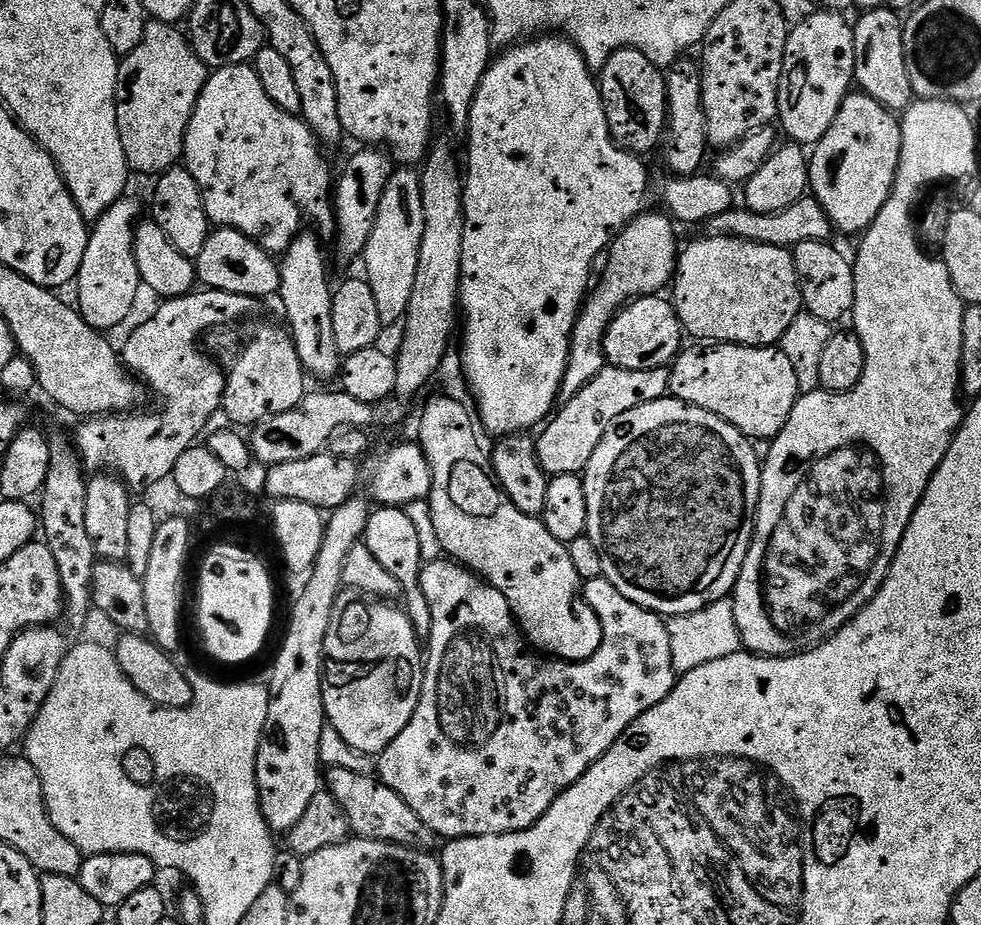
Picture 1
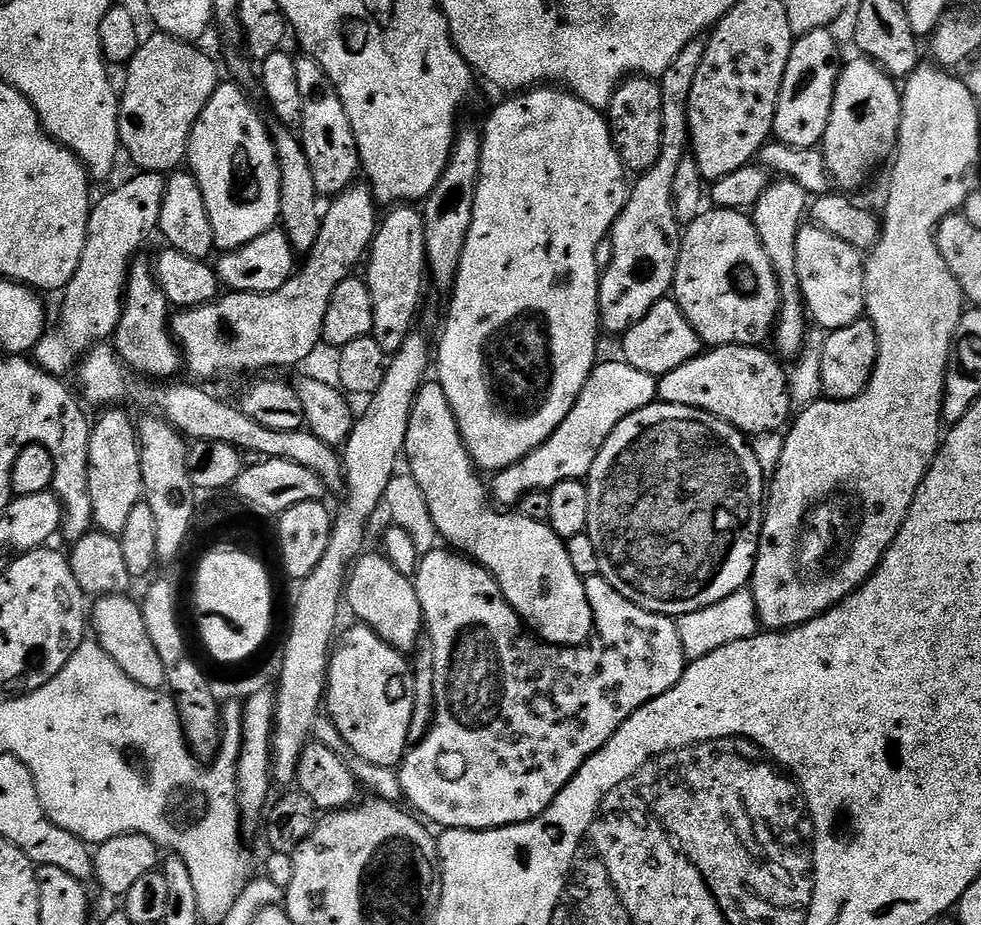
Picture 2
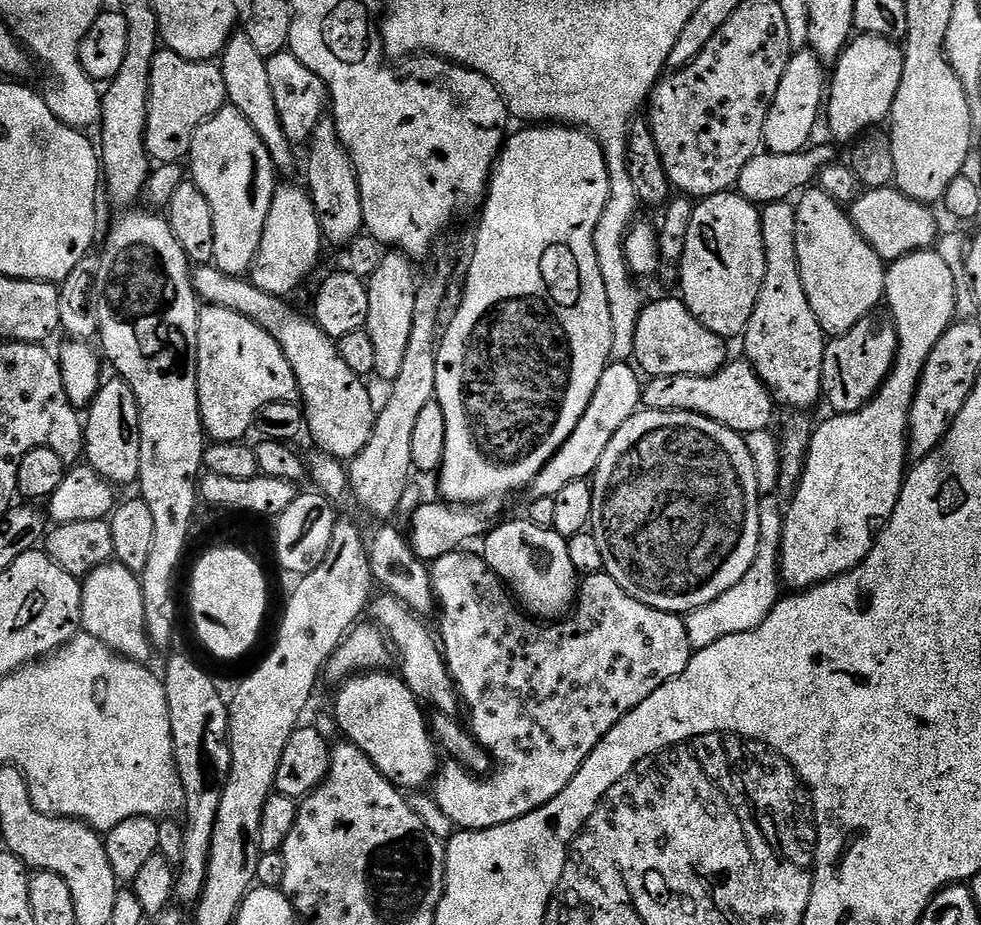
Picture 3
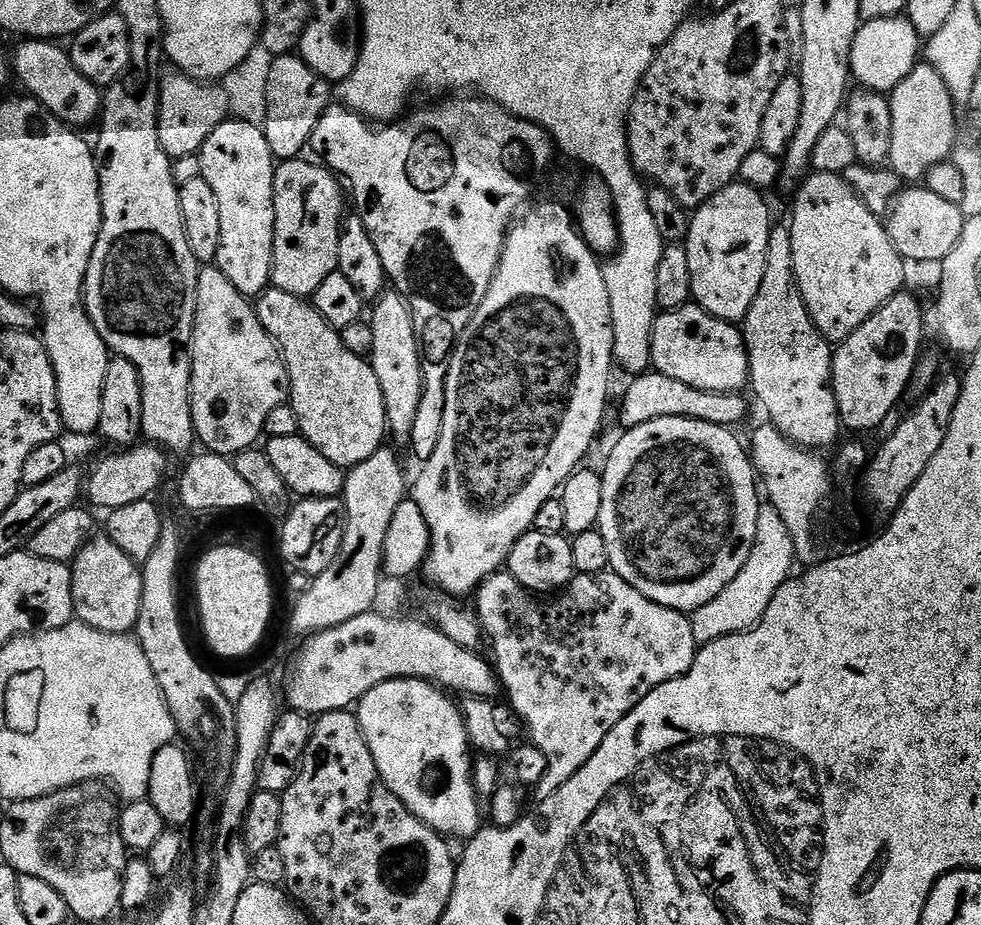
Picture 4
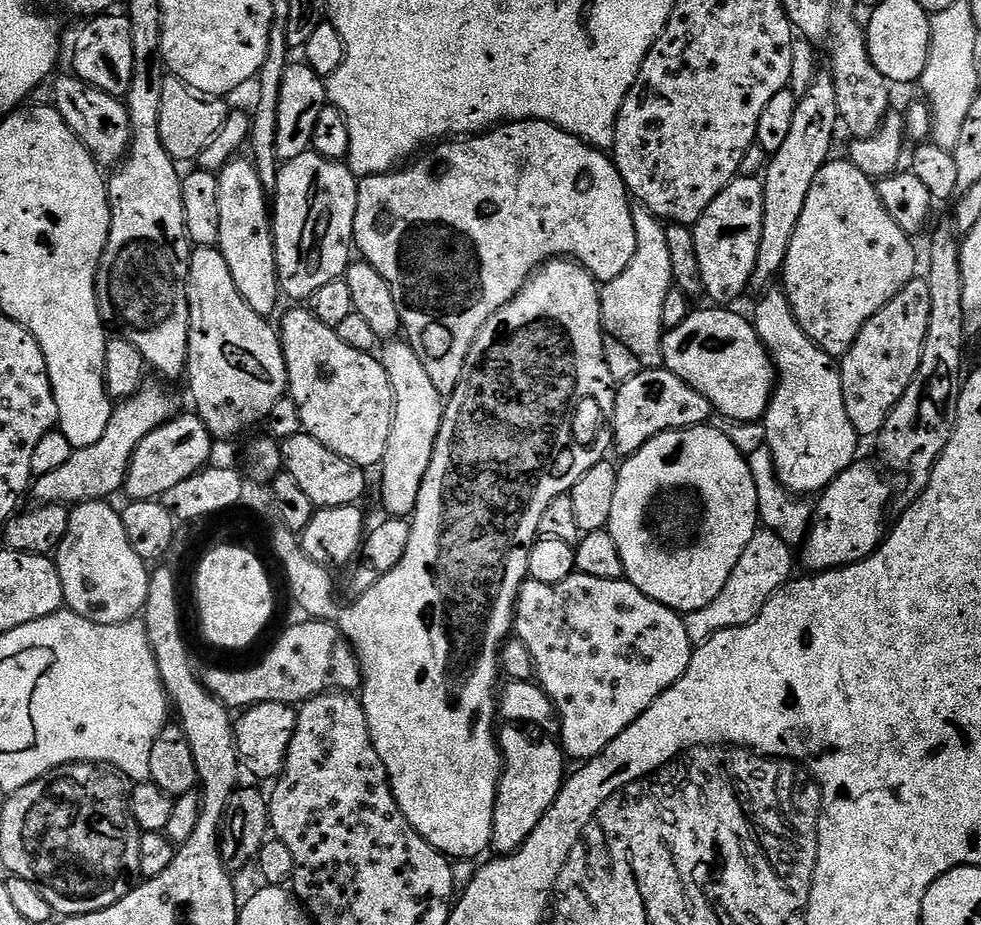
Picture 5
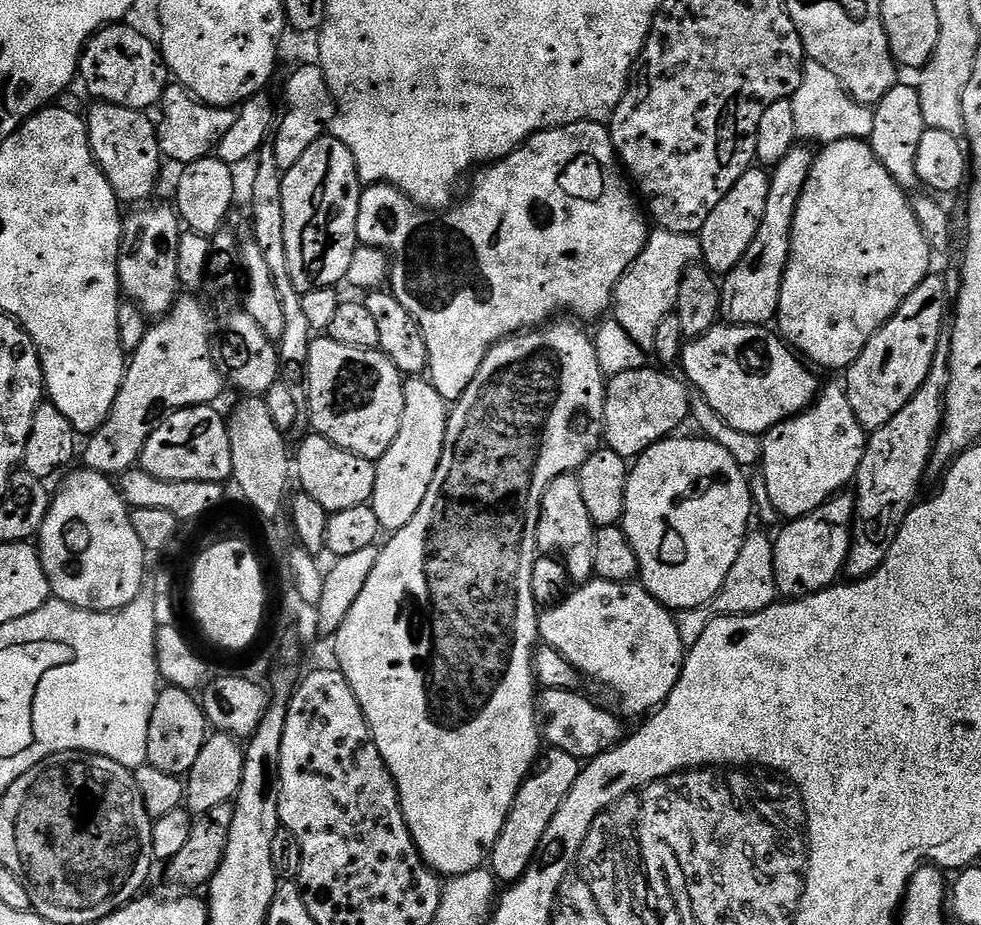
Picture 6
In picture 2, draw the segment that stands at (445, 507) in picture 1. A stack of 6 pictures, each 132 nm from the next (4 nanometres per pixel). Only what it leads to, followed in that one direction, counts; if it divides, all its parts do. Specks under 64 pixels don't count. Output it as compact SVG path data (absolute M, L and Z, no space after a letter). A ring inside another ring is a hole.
M443 394L435 395L417 396L410 414L410 426L406 430L404 456L406 464L408 460L407 471L416 479L418 486L422 486L422 495L426 498L426 506L430 506L430 518L434 518L439 539L443 543L445 540L448 543L445 545L451 546L457 553L482 565L498 582L506 602L510 602L510 606L520 615L525 625L544 643L557 648L579 648L587 645L594 631L592 611L586 598L584 580L575 572L570 554L566 554L565 541L554 534L554 530L547 524L534 522L519 514L508 516L512 514L505 514L493 507L489 489L485 481L484 484L480 481L481 473L472 463L462 442L454 410L450 410L450 402Z

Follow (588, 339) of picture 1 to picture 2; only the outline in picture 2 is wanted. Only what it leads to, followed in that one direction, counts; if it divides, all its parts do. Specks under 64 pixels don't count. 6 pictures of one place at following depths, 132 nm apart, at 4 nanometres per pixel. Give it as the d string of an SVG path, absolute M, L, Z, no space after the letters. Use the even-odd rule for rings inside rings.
M703 39L691 40L674 58L674 62L658 77L662 90L662 150L658 162L635 177L620 217L612 223L610 266L600 274L600 326L616 338L623 337L659 300L672 292L676 267L680 257L682 221L674 214L674 174L689 151L688 103L690 90L694 90L694 78L698 78L698 66L704 57Z

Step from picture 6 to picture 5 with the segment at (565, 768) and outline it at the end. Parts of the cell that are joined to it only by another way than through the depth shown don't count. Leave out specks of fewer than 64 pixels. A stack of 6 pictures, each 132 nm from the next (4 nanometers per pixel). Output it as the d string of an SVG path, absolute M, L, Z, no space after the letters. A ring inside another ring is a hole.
M505 723L503 727L498 732L502 771L494 802L490 848L500 856L510 856L522 847L530 834L534 834L534 829L538 822L542 822L546 810L554 806L566 779L566 753L551 731L510 723Z

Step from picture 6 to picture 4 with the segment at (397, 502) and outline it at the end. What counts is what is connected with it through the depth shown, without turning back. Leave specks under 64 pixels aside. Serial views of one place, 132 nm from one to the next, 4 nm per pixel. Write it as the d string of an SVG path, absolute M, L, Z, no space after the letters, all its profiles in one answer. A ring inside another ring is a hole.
M395 290L385 291L379 300L370 308L370 323L374 330L374 350L370 357L370 363L374 374L378 374L378 386L382 386L382 394L386 402L386 418L388 419L388 432L397 440L397 445L407 445L412 438L414 430L414 418L418 418L418 404L422 402L424 393L424 369L420 358L420 348L416 344L414 334L414 322L410 314L410 306L407 300Z

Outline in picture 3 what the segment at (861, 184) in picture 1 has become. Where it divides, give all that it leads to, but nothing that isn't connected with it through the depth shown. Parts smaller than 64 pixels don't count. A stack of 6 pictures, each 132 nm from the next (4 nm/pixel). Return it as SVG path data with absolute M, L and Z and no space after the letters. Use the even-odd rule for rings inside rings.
M857 35L849 40L830 72L830 87L826 92L826 124L840 140L855 141L875 124L892 115L894 98L902 82L904 54L899 43L877 36Z

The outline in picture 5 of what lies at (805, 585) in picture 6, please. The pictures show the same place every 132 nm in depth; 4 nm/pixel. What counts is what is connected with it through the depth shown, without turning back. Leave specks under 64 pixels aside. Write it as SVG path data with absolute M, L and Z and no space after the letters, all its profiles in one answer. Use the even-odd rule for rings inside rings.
M860 458L846 470L842 470L842 474L838 474L838 478L834 478L834 482L830 482L830 486L819 493L817 500L820 501L815 501L811 527L802 543L804 564L808 567L805 569L809 573L829 572L831 568L856 564L880 547L886 535L884 515L888 512L888 503L894 500L894 492L892 496L891 482L870 461Z

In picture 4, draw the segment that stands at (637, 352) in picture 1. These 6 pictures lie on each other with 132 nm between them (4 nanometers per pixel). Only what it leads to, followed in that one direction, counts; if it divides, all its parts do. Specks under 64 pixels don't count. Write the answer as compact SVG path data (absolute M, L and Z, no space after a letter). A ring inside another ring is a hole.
M695 302L683 304L672 312L660 312L652 327L652 368L666 374L666 378L678 378L686 386L694 386L707 392L740 392L750 384L748 351L744 345L744 333L735 324L714 318Z

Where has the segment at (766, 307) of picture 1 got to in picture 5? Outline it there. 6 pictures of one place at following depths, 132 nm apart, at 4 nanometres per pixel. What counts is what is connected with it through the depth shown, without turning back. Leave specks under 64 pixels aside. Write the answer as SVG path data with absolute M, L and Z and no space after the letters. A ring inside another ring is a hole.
M740 174L737 175L735 180L731 180L728 183L726 190L722 190L722 194L718 194L718 198L714 198L714 202L710 202L710 206L706 206L706 214L702 214L702 218L692 228L694 246L698 249L698 270L702 270L704 296L707 297L707 299L712 299L709 301L711 301L713 305L735 305L732 303L734 303L744 291L749 291L752 275L758 262L758 242L762 242L763 205L763 179Z

